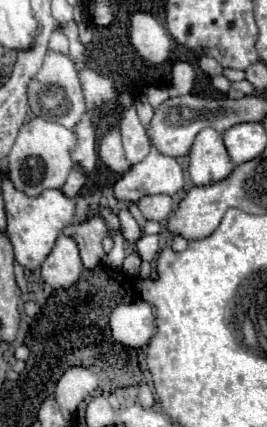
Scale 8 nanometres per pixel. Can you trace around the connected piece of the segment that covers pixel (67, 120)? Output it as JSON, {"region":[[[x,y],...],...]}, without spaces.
{"region":[[[52,50],[46,52],[42,68],[30,82],[28,102],[36,116],[58,122],[70,130],[80,122],[80,118],[84,116],[84,96],[82,96],[82,88],[80,88],[80,80],[76,76],[74,64],[68,60],[68,56]]]}

